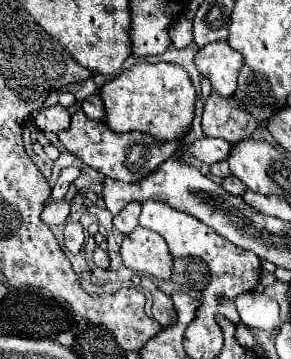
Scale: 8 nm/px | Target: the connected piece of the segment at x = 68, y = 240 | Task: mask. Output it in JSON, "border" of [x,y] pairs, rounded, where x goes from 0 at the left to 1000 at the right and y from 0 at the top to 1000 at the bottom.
{"border":[[[230,621],[223,627],[223,688],[237,699],[271,705],[285,682],[285,632],[271,621]]]}

